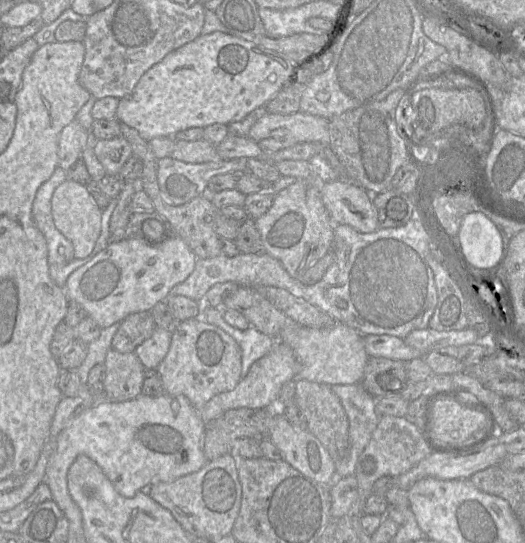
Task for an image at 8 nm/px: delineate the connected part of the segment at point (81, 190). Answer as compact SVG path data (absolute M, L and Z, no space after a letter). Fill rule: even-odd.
M73 180L64 181L53 192L51 213L56 228L72 242L75 257L90 255L100 236L102 210L95 203L89 189Z

